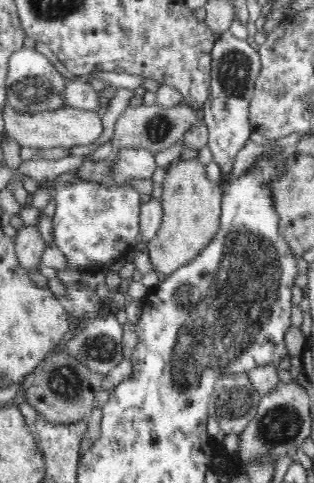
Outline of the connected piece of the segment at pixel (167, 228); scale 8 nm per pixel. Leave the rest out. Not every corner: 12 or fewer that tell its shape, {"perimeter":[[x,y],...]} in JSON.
{"perimeter":[[197,158],[167,168],[147,248],[167,276],[219,229],[222,190]]}

